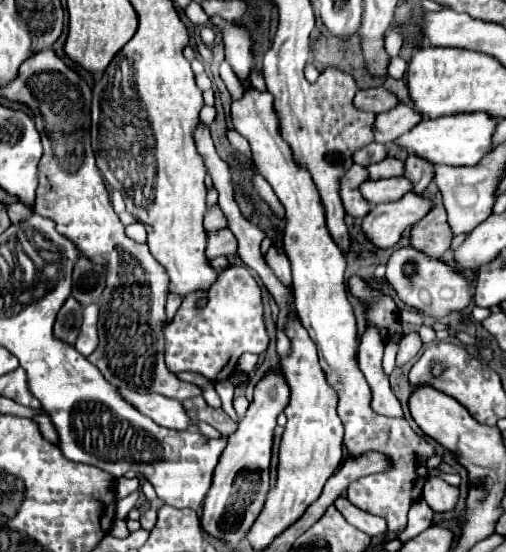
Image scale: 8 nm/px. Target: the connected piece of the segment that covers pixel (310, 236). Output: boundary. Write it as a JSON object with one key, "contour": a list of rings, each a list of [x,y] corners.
{"contour":[[[214,16],[212,24],[222,32],[226,62],[232,66],[234,74],[246,86],[242,98],[232,102],[234,128],[250,142],[258,172],[270,182],[272,190],[286,208],[284,250],[292,262],[296,310],[302,326],[308,330],[310,338],[318,348],[320,366],[326,374],[326,380],[338,392],[338,416],[344,424],[344,446],[348,452],[370,452],[370,450],[384,452],[394,462],[394,470],[390,472],[362,476],[356,482],[352,482],[348,486],[348,500],[370,514],[382,516],[388,522],[388,530],[394,536],[400,536],[406,530],[410,506],[422,498],[422,486],[428,478],[426,460],[434,454],[434,446],[424,436],[418,436],[408,426],[406,418],[388,418],[376,414],[370,408],[372,392],[356,358],[356,350],[358,350],[356,316],[352,324],[342,326],[350,310],[354,312],[344,284],[346,258],[342,256],[342,250],[336,246],[336,242],[330,238],[320,194],[314,186],[310,172],[296,162],[290,144],[280,136],[274,98],[270,98],[270,92],[260,92],[250,86],[250,72],[254,66],[250,30],[244,26],[234,26],[222,20],[220,16]]]}

